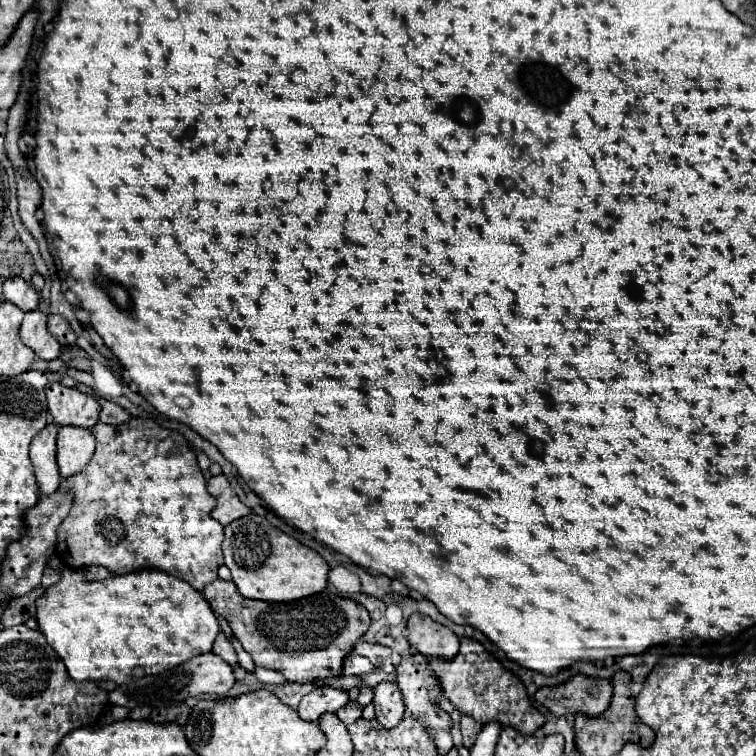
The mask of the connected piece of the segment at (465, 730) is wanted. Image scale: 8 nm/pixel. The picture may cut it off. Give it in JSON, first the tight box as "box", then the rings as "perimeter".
{"box":[460,715,482,749],"perimeter":[[[462,715],[460,719],[460,727],[462,727],[462,745],[466,749],[470,749],[478,737],[478,733],[482,731],[482,723],[480,721],[474,721],[472,717],[468,715]]]}

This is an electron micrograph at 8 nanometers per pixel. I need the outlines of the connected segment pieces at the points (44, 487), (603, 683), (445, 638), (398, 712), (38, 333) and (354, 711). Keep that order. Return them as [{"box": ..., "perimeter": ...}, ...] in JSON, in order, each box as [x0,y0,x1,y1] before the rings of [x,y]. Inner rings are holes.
[{"box":[30,423,60,495],"perimeter":[[[48,423],[30,443],[30,459],[40,485],[40,495],[54,493],[60,485],[60,473],[56,465],[56,435],[60,425]]]},{"box":[534,675,612,717],"perimeter":[[[576,675],[564,685],[538,689],[534,699],[556,717],[570,717],[576,713],[596,717],[602,715],[610,705],[612,683],[606,679]]]},{"box":[408,613,460,661],"perimeter":[[[414,613],[408,619],[408,631],[408,643],[424,657],[440,657],[448,661],[458,653],[460,639],[448,627],[424,617],[422,613]]]},{"box":[372,681,406,729],"perimeter":[[[390,681],[378,683],[374,687],[374,701],[372,703],[376,707],[376,721],[384,729],[392,729],[404,719],[406,705],[404,705],[402,693],[396,683],[390,683]]]},{"box":[20,309,62,359],"perimeter":[[[34,309],[24,315],[22,327],[20,327],[20,339],[24,345],[28,345],[40,359],[56,359],[60,357],[62,345],[48,333],[48,315]]]},{"box":[336,701,362,725],"perimeter":[[[348,701],[348,705],[338,709],[336,715],[344,725],[352,725],[354,721],[358,721],[362,717],[362,705],[358,701]]]}]

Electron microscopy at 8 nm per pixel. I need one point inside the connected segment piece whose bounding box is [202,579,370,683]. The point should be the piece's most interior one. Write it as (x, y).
(324, 630)

